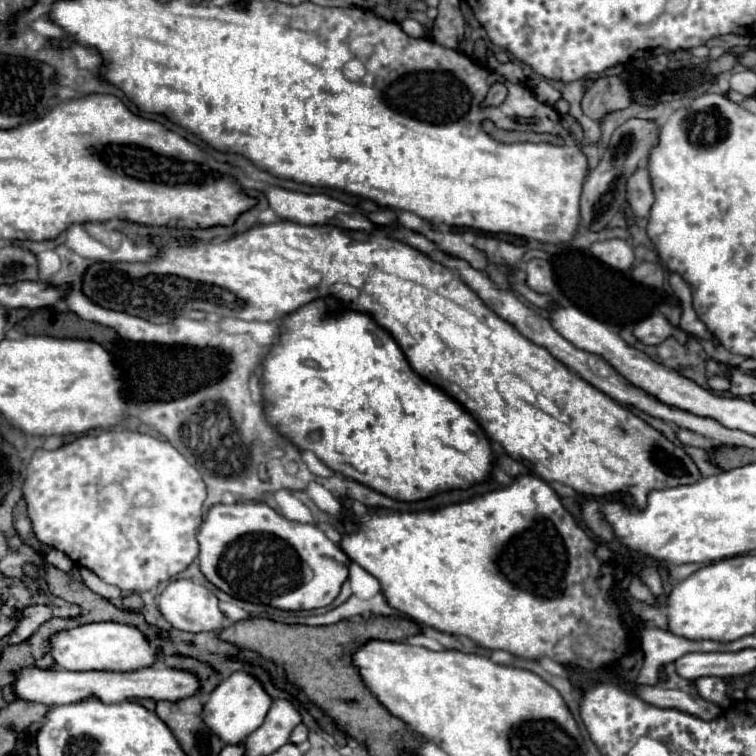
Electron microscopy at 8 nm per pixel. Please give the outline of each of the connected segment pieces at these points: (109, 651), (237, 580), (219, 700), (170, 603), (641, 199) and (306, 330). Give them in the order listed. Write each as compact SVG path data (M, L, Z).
M119 622L83 624L71 630L55 632L49 638L49 654L65 670L139 670L159 660L159 648L143 638L135 626L123 626Z
M263 502L211 506L197 528L197 542L201 546L199 568L211 584L233 598L243 598L247 602L265 604L279 610L323 608L335 600L341 584L349 576L349 558L343 554L343 550L339 550L337 542L329 540L317 526L287 520Z
M235 672L209 694L207 702L203 704L201 718L207 724L207 728L221 738L223 744L241 744L253 730L257 730L263 724L269 708L271 698L263 690L263 686L247 672Z
M173 580L167 584L167 588L161 592L159 600L157 600L157 610L161 612L161 616L177 630L183 632L209 632L209 630L217 630L225 616L217 606L217 598L215 594L211 594L205 586L195 584L191 580Z
M637 168L627 180L627 202L635 216L647 218L653 202L653 190L649 182L649 172L645 168Z
M333 296L317 298L317 300L297 308L295 312L283 316L279 320L279 338L275 344L271 344L267 356L263 358L259 382L261 382L261 392L263 392L263 414L265 414L267 424L271 424L279 434L283 434L301 452L305 452L305 450L313 452L333 472L339 472L351 480L357 480L357 482L361 482L361 484L365 484L365 486L369 486L381 494L387 494L395 500L413 502L413 500L423 500L423 498L427 498L435 492L441 492L441 490L467 488L467 486L487 478L491 468L493 468L495 460L491 454L489 438L485 436L481 426L473 420L473 416L455 398L451 398L443 388L439 388L439 386L431 384L429 380L425 380L423 376L419 376L409 366L399 344L391 338L391 334L387 330L383 330L379 324L375 324L371 314L345 308L345 304Z

